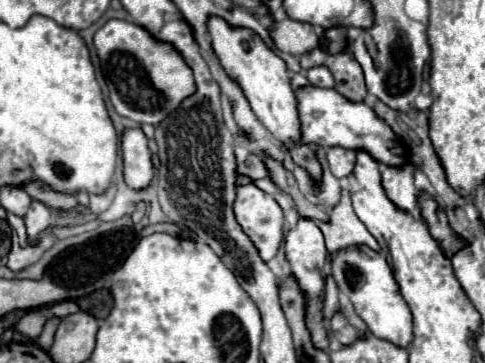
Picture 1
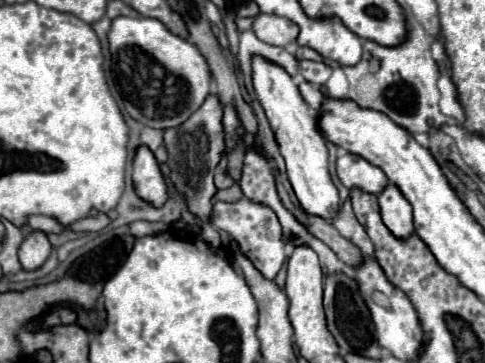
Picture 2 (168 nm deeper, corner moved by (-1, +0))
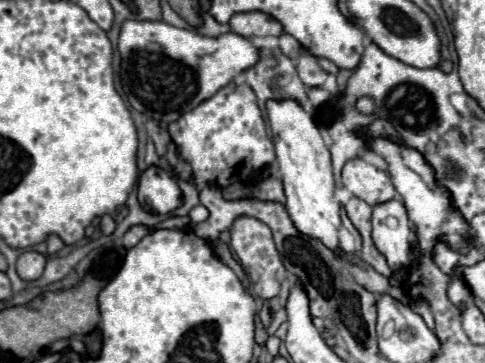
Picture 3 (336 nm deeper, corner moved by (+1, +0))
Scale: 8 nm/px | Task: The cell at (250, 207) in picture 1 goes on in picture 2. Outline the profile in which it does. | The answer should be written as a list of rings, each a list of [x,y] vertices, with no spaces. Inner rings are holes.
[[[240,198],[238,202],[216,202],[212,212],[212,226],[228,232],[230,238],[238,242],[240,250],[252,260],[252,264],[266,278],[274,280],[286,260],[286,254],[282,242],[282,226],[278,224],[278,216],[274,216],[272,208],[266,208],[266,204],[254,204],[254,200],[246,198]]]

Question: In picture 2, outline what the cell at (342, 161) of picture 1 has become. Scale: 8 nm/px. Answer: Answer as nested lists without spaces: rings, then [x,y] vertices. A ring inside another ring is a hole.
[[[344,154],[336,160],[336,174],[346,188],[360,188],[370,194],[378,194],[388,184],[388,178],[380,168],[354,154]]]

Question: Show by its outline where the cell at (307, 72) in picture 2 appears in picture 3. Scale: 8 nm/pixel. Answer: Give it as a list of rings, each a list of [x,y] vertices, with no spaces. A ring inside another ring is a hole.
[[[302,52],[302,54],[298,56],[296,68],[298,68],[298,76],[300,76],[300,80],[304,82],[306,88],[322,86],[324,80],[326,80],[326,76],[328,76],[328,74],[318,66],[316,56],[312,56],[312,54],[308,54],[308,52]]]

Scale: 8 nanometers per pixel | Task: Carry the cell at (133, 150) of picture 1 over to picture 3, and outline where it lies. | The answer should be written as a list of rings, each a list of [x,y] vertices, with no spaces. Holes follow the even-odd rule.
[[[150,166],[138,182],[138,200],[146,212],[168,214],[182,206],[182,192],[176,180],[162,168]]]

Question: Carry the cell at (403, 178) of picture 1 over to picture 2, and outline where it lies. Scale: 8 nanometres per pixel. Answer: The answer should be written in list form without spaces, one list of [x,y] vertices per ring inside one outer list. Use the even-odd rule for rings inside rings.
[[[388,184],[380,194],[380,212],[384,224],[390,228],[390,232],[398,238],[408,238],[414,232],[412,224],[412,206],[410,202],[402,196],[400,188],[394,184]]]

